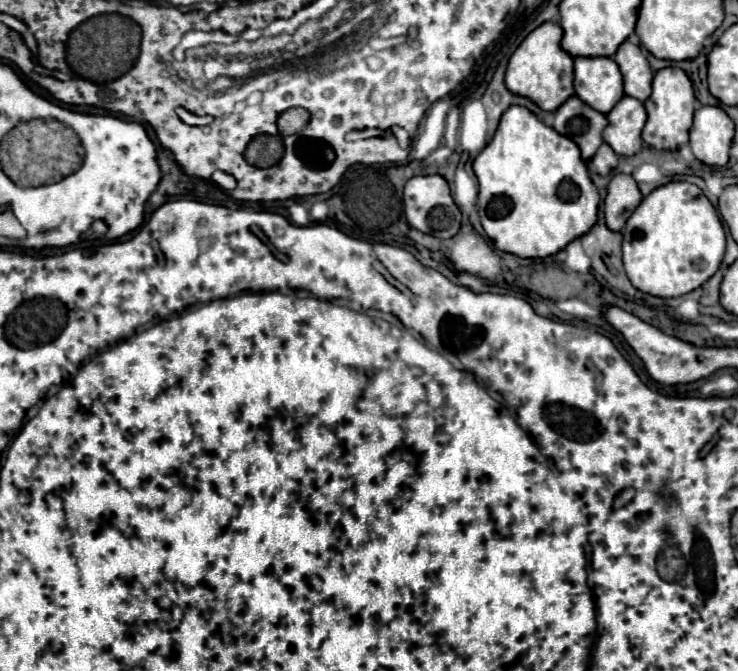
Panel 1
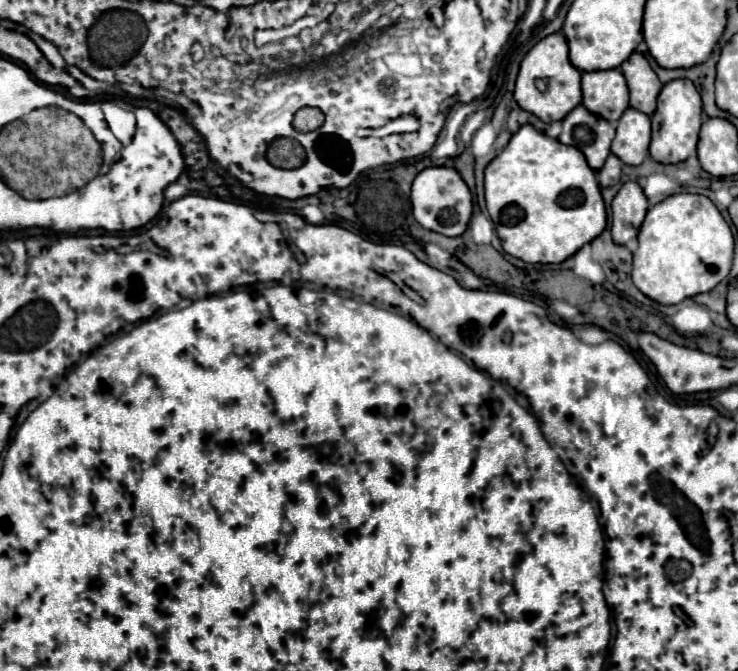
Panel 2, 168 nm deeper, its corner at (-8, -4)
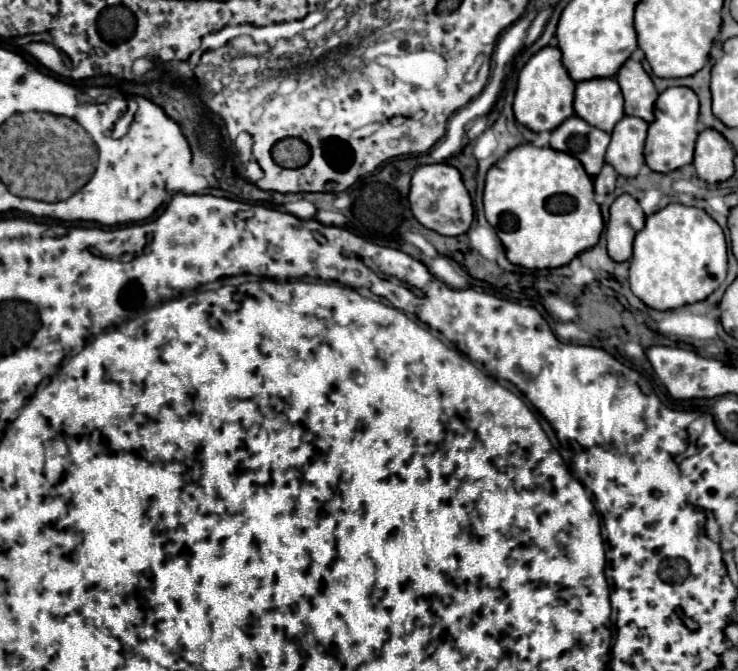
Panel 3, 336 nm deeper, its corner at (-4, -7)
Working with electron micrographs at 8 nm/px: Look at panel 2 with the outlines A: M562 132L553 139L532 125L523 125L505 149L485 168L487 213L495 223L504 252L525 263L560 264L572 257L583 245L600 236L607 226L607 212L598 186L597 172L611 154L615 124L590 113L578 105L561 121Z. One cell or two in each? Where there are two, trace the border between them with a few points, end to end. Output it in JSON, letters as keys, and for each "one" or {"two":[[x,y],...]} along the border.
{"A":{"two":[[557,137],[562,143],[575,146],[585,156],[587,164],[596,172]]}}

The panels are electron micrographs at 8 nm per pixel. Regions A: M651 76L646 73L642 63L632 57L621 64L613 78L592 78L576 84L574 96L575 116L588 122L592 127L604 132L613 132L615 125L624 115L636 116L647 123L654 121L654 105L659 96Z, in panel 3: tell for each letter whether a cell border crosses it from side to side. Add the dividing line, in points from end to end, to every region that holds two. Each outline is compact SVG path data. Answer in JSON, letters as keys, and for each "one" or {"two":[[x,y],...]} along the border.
{"A":{"two":[[613,78],[620,88],[625,114]]}}

